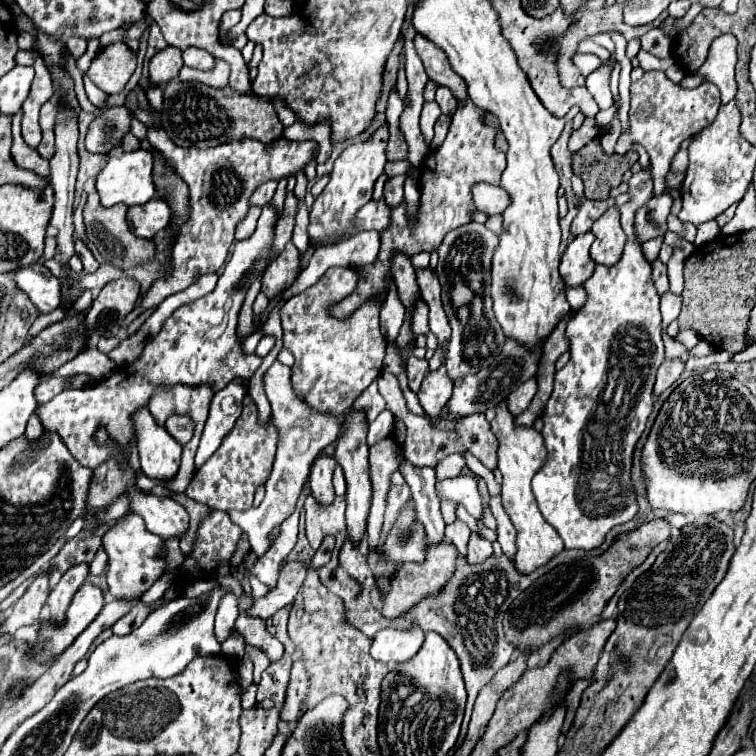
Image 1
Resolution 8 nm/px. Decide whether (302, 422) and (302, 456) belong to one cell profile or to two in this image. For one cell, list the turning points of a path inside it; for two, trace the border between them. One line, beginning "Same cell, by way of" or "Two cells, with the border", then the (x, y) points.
Same cell, by way of (305, 439)

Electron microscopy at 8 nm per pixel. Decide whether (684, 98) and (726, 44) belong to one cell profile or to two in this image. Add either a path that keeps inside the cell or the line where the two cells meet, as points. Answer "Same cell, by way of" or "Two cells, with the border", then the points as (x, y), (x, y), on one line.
Two cells, with the border (706, 80), (710, 81), (712, 84), (715, 84), (719, 88), (722, 104)

